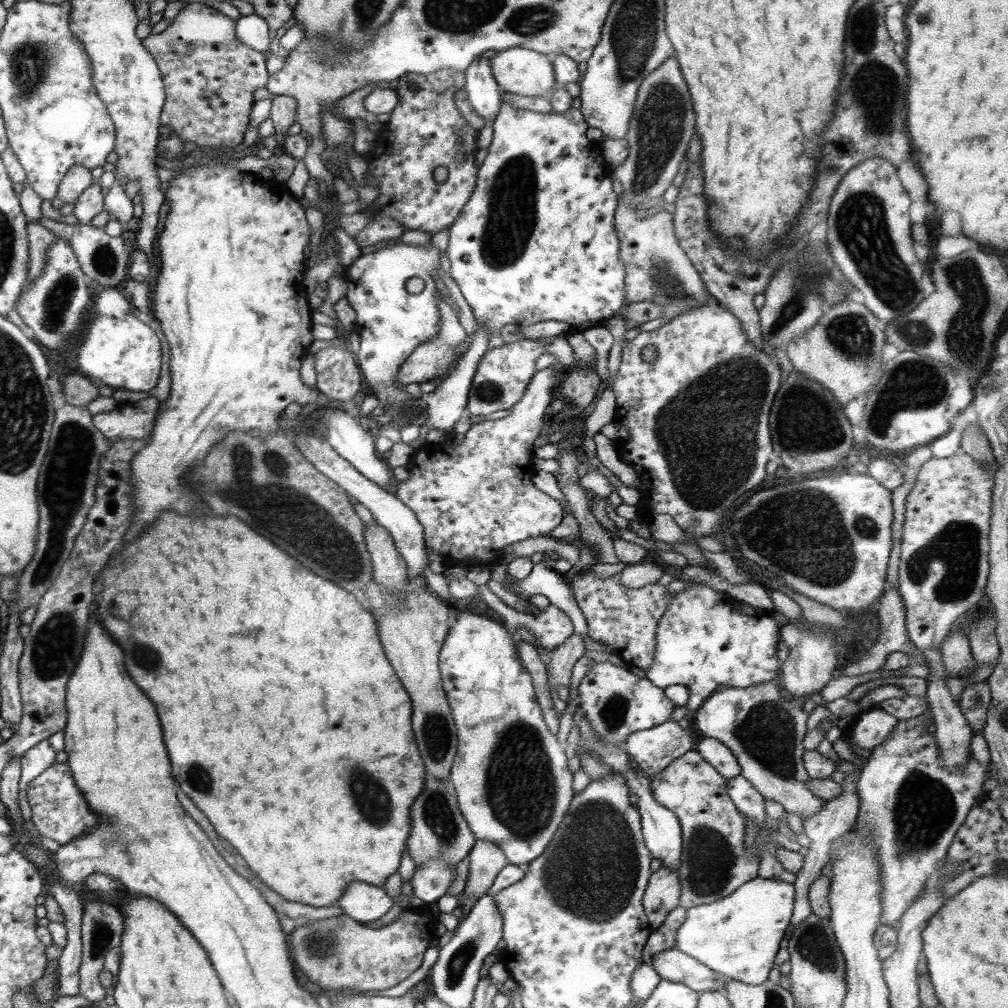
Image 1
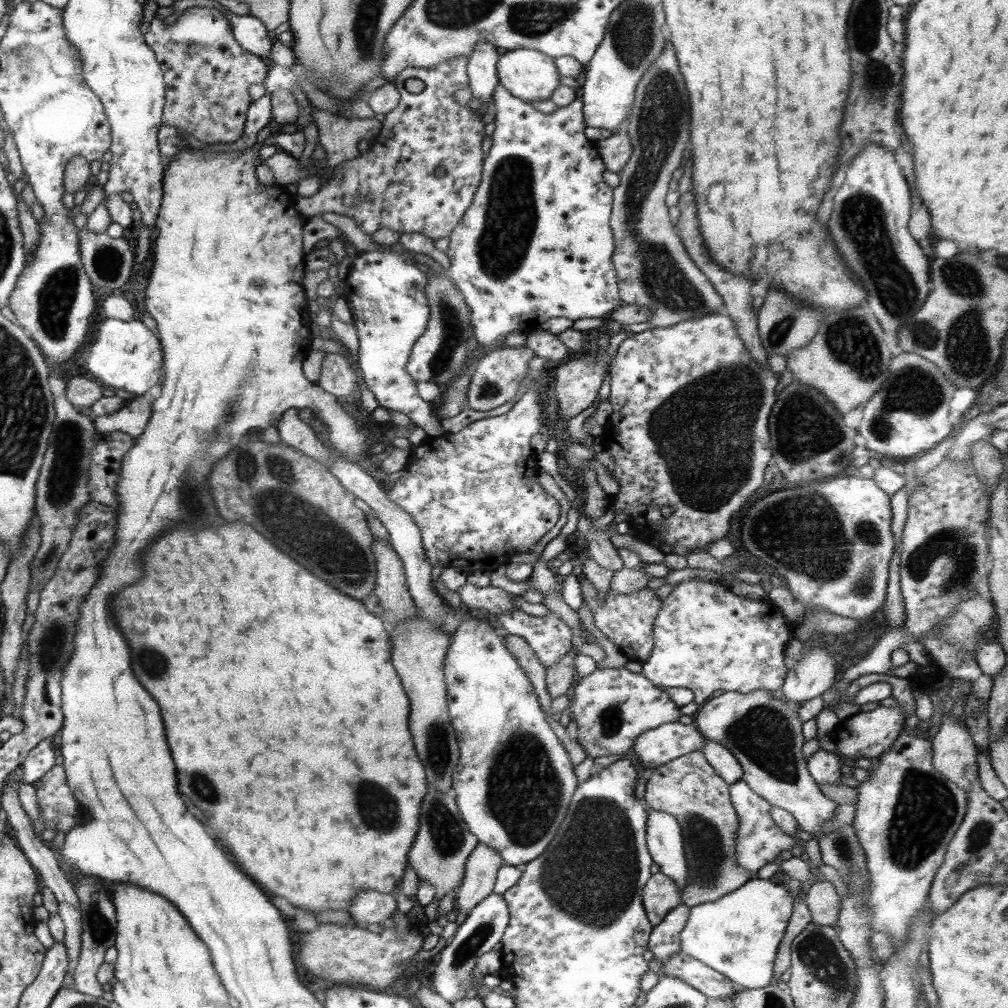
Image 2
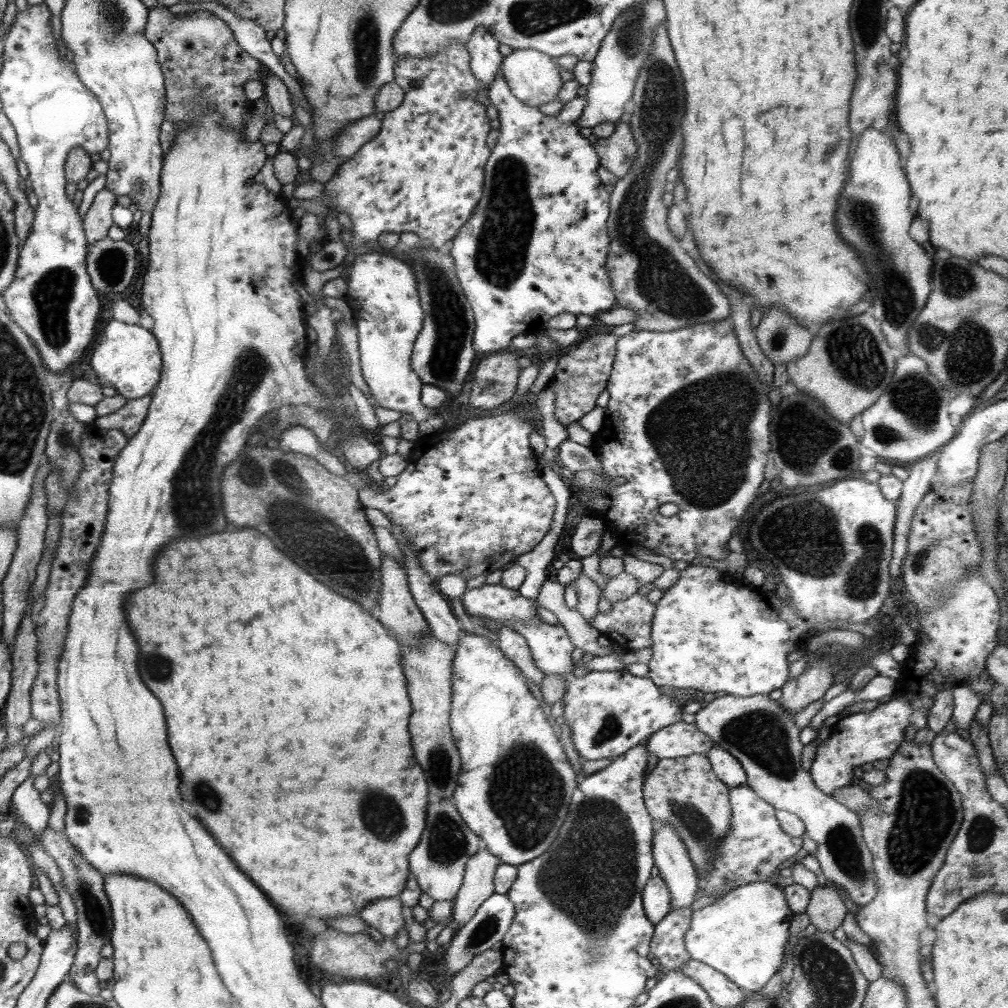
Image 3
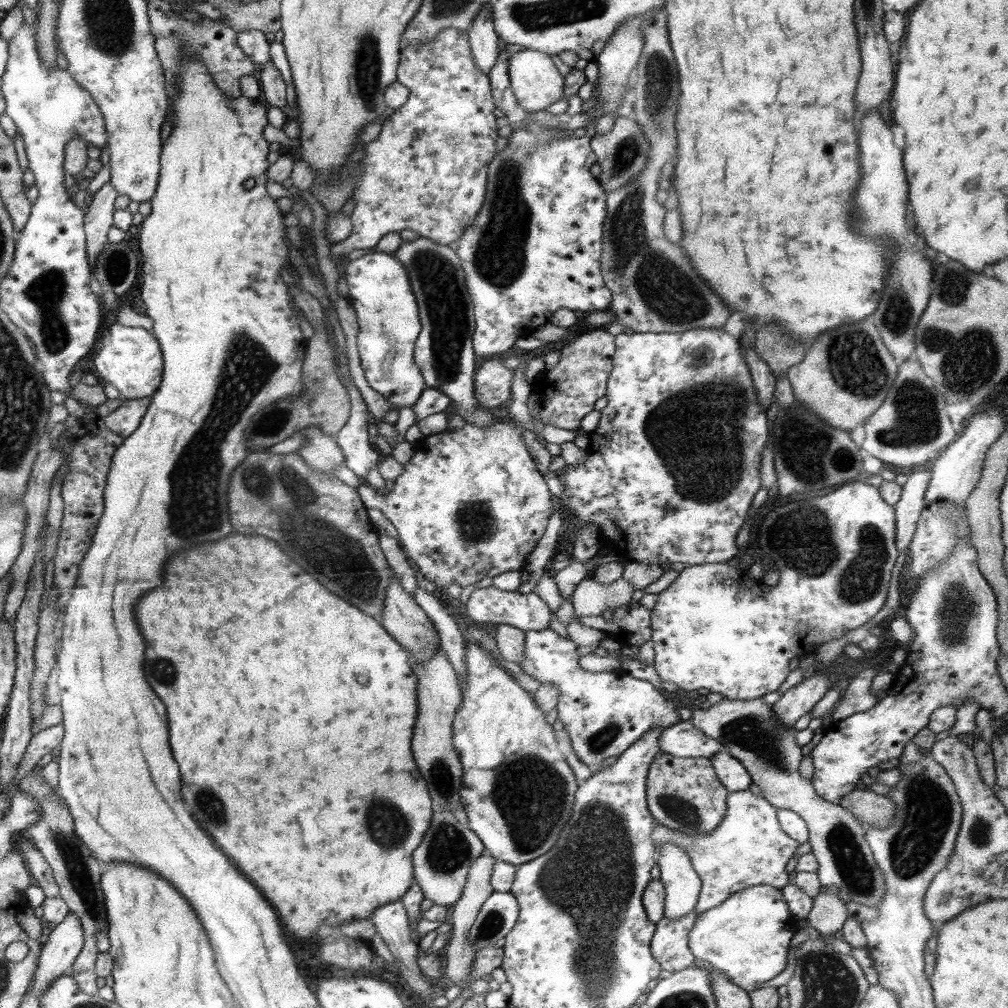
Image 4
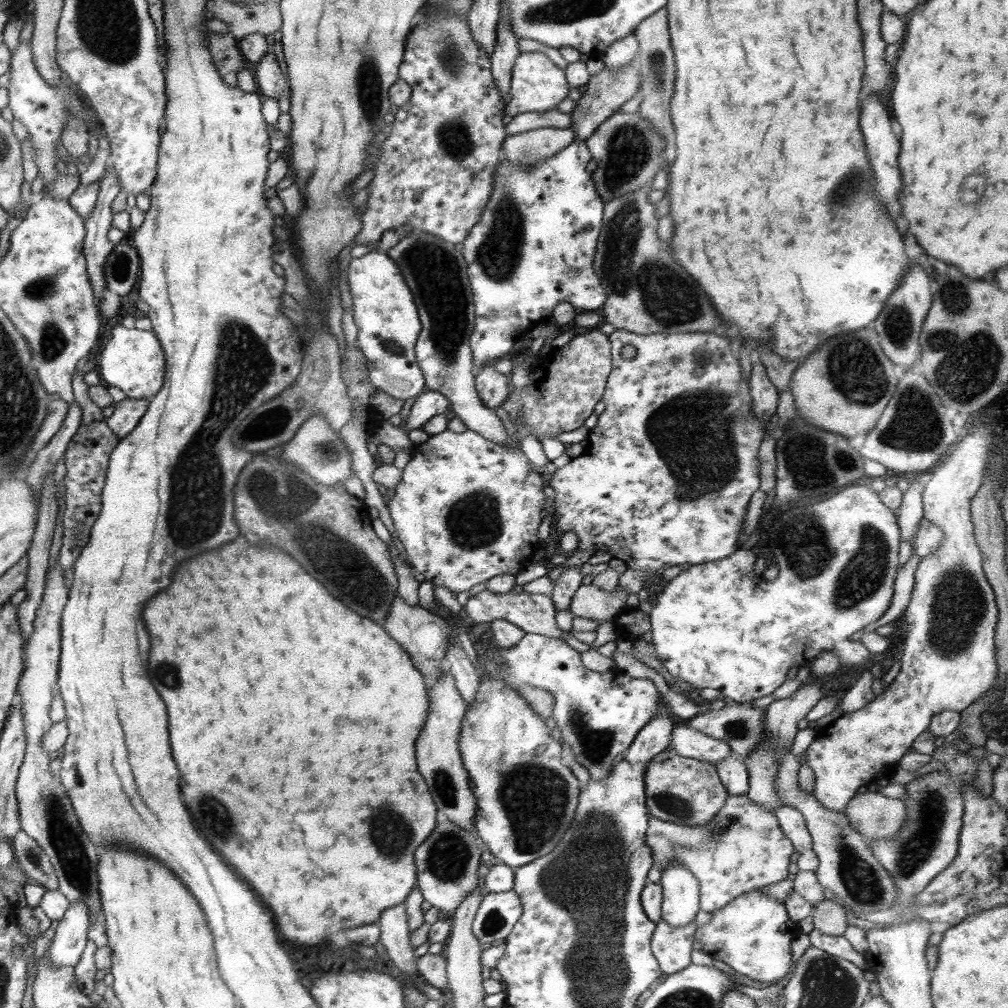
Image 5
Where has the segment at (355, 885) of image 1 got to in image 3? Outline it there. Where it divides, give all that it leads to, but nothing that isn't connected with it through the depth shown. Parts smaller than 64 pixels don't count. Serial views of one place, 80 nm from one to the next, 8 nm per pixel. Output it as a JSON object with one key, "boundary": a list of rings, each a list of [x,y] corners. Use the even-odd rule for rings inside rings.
{"boundary":[[[398,896],[377,898],[360,911],[359,917],[382,938],[394,940],[396,934],[405,926],[402,906]]]}

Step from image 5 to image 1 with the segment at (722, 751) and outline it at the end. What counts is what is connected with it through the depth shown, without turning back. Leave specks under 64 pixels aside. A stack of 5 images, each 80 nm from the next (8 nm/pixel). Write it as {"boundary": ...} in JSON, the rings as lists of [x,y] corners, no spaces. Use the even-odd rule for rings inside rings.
{"boundary":[[[670,720],[646,730],[632,732],[623,746],[640,766],[640,770],[653,777],[675,758],[695,748],[692,734],[692,727],[683,727]]]}

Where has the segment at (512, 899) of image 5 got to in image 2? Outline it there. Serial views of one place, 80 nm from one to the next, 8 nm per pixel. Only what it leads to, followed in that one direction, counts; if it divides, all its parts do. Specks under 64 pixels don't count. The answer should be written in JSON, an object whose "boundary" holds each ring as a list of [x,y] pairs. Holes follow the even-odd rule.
{"boundary":[[[490,893],[458,922],[458,928],[440,953],[440,961],[434,970],[433,987],[450,1004],[473,994],[473,968],[482,954],[498,949],[509,923],[509,910],[504,897]]]}

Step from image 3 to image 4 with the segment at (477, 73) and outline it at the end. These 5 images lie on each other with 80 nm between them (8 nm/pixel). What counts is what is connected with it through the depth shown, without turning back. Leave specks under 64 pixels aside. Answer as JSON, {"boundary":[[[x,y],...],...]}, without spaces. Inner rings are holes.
{"boundary":[[[489,4],[478,11],[466,33],[478,68],[488,74],[496,64],[500,50],[500,38],[495,31],[493,12]]]}

